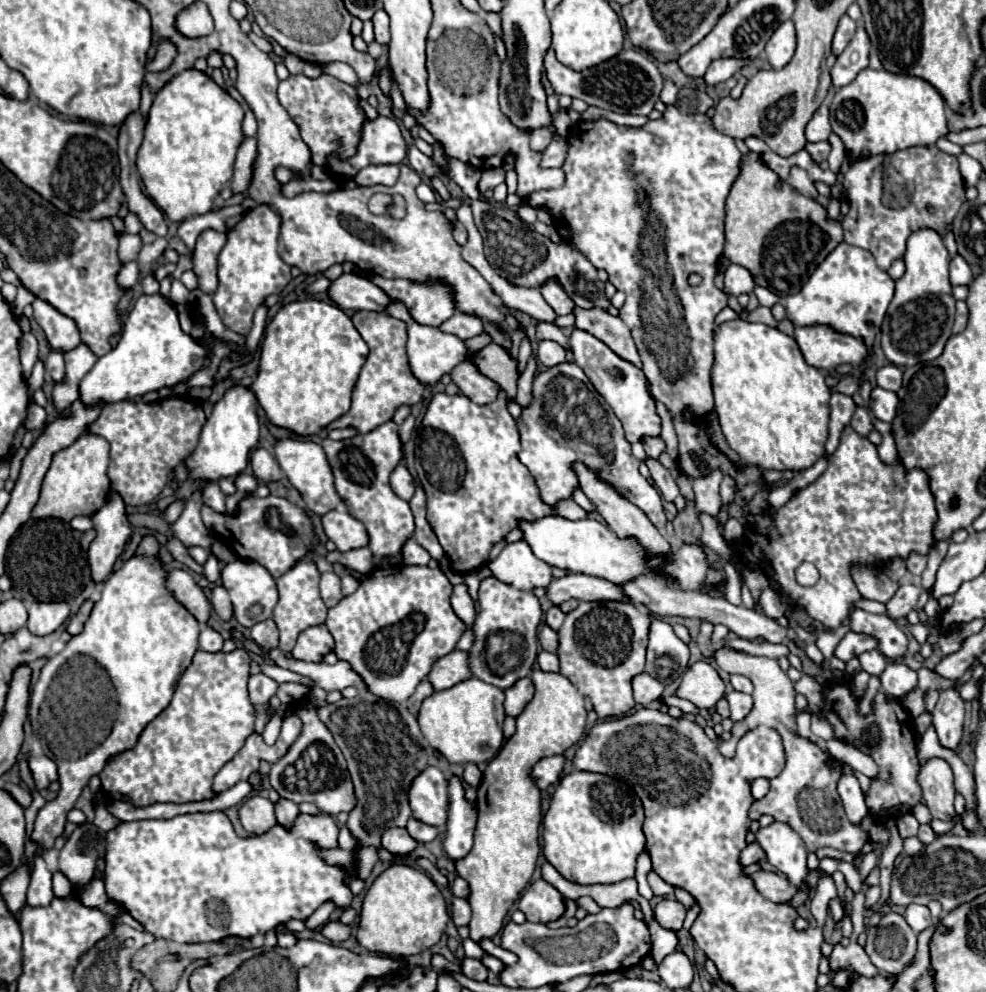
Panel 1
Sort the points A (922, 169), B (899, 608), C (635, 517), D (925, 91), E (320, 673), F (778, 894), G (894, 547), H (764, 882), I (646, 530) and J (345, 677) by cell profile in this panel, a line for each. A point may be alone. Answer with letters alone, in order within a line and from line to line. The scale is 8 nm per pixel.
A
B
C I
D
E J
F H
G

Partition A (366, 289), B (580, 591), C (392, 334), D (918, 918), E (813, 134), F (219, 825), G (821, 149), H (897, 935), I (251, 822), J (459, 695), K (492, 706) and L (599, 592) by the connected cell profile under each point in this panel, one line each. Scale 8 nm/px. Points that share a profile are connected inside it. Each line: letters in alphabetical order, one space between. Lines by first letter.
A
B L
C
D
E
F
G
H
I
J K

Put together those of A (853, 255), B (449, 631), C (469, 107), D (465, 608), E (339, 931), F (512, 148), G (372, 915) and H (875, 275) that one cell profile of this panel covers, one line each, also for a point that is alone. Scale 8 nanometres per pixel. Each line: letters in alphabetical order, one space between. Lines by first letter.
A H
B
C F
D
E
G

